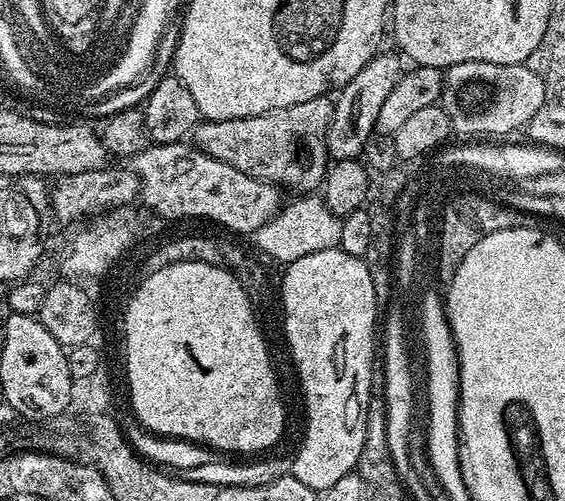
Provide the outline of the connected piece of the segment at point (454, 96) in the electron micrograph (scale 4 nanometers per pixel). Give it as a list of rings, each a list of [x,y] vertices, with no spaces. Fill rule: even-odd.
[[[457,63],[450,65],[443,75],[443,96],[441,104],[449,115],[452,130],[456,133],[468,133],[484,139],[499,139],[502,133],[511,133],[514,129],[527,127],[533,115],[545,103],[545,83],[529,69],[526,63],[521,65],[502,65],[501,63]]]

